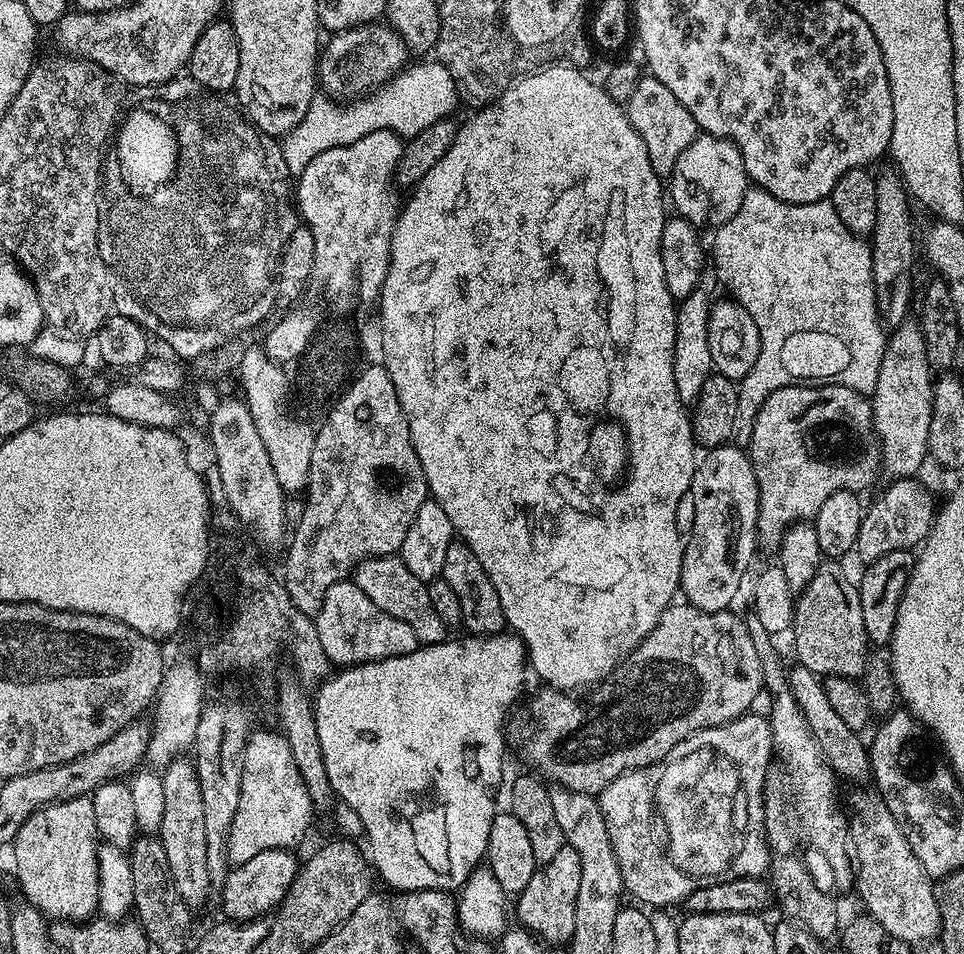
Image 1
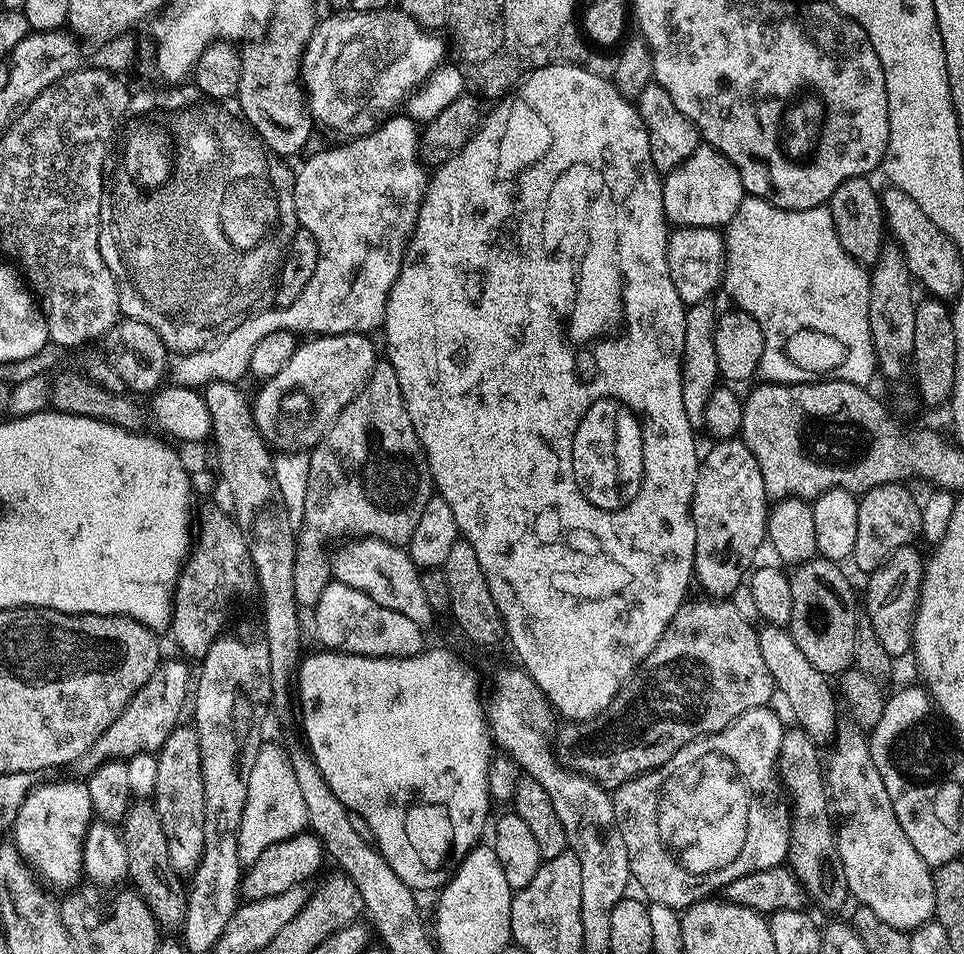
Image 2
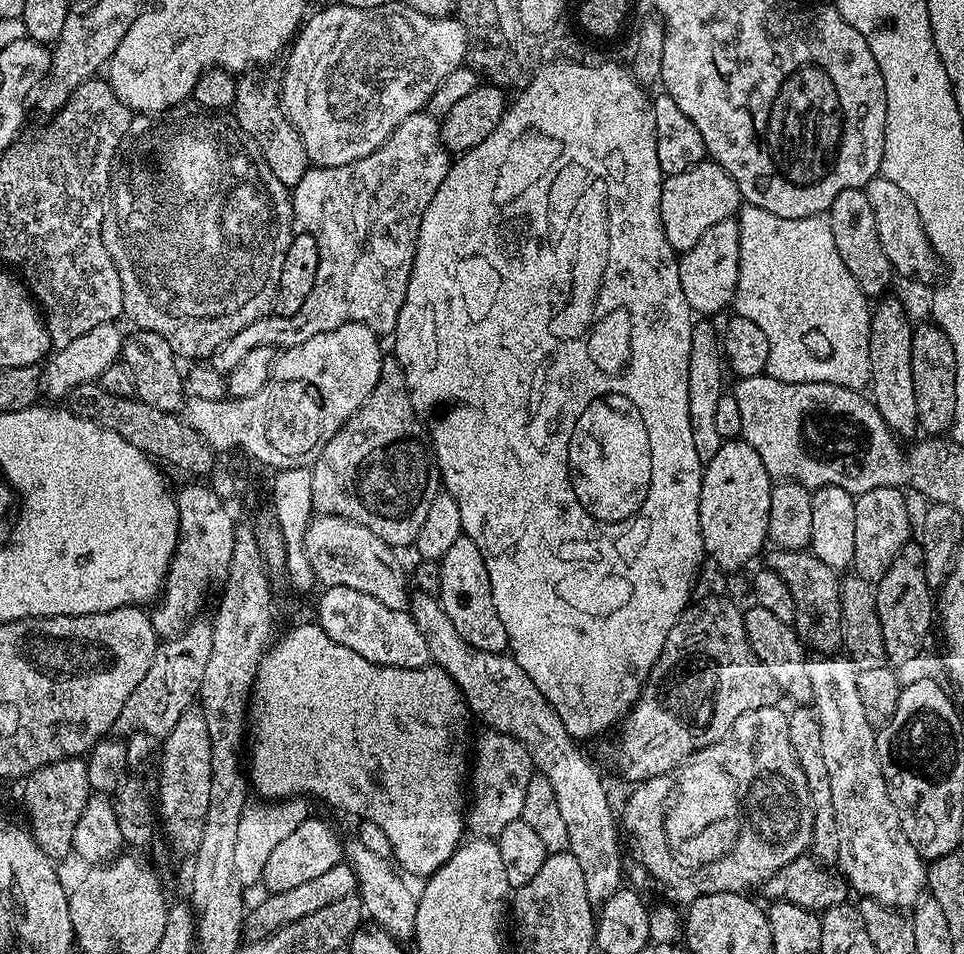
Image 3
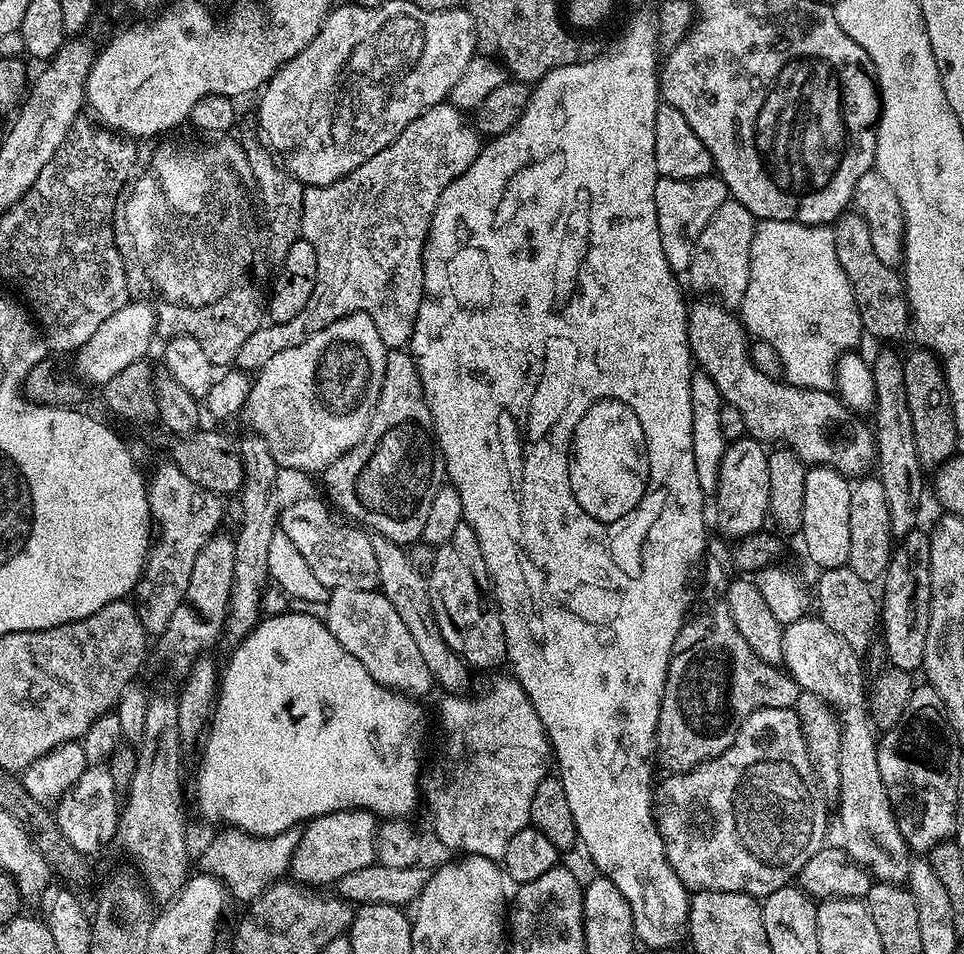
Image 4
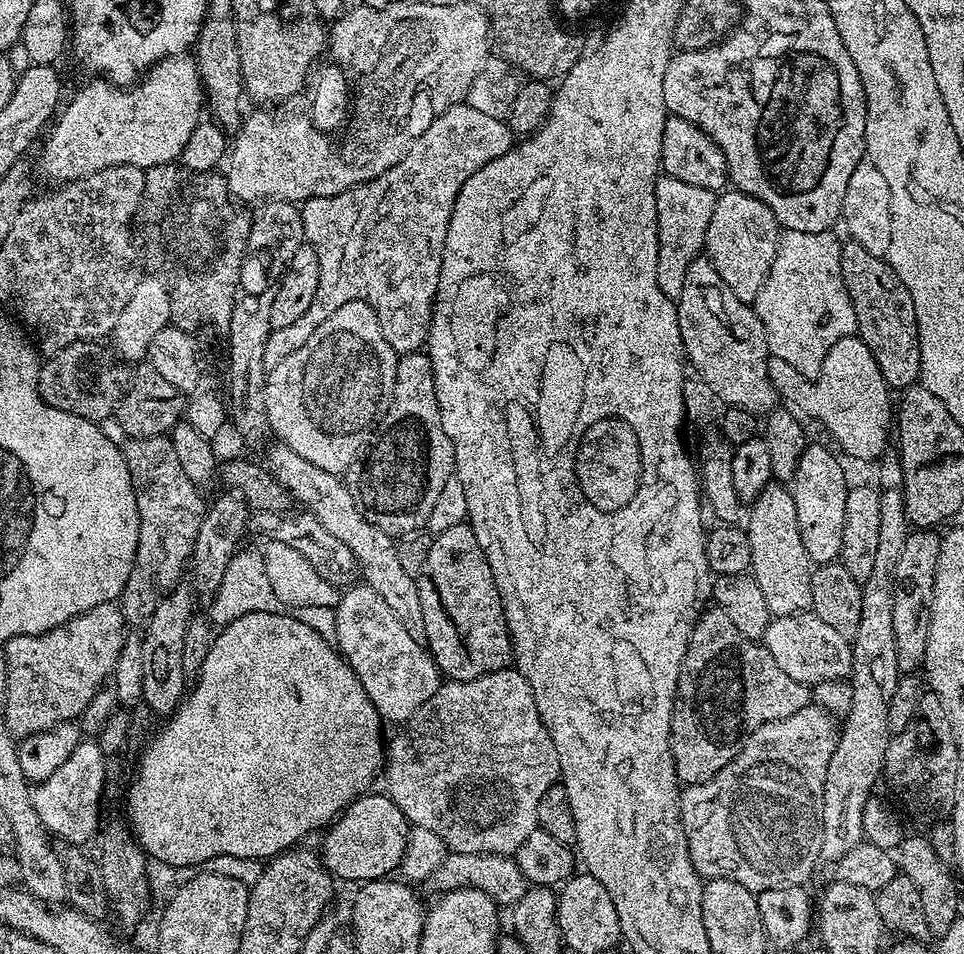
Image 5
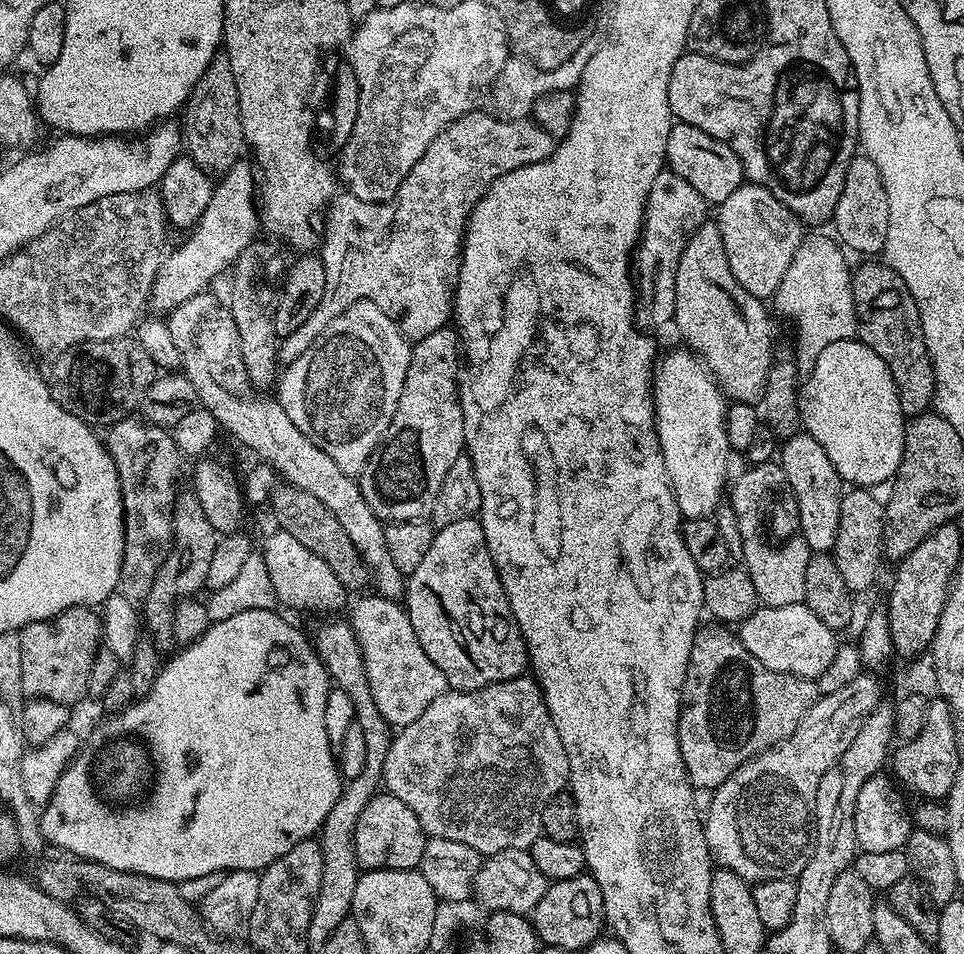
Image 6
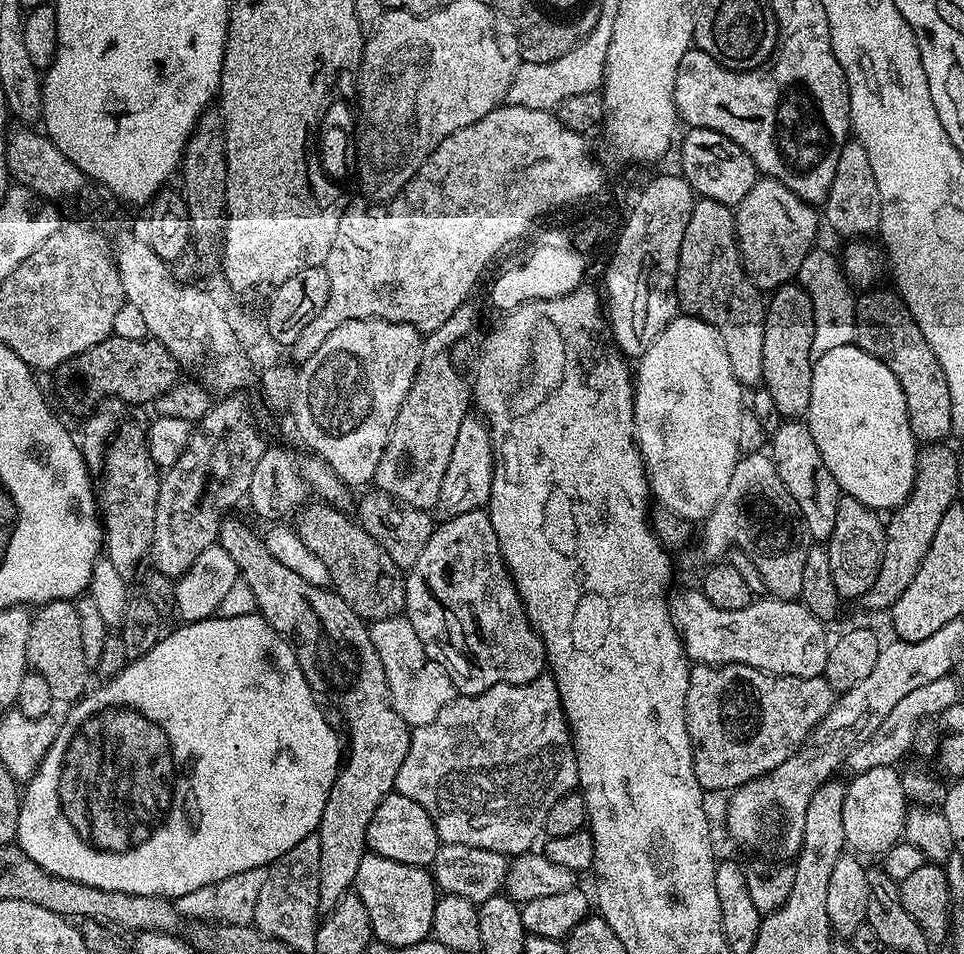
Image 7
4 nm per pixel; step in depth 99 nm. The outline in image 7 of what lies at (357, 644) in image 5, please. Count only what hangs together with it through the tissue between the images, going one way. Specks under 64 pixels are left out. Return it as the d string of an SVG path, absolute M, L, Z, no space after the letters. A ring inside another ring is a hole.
M403 615L373 620L368 624L370 642L374 642L374 650L378 650L378 658L382 658L382 670L388 683L388 699L394 711L409 726L434 722L438 710L442 710L457 695L454 685L438 666L422 650L422 642L418 642L418 634L414 634L414 626Z

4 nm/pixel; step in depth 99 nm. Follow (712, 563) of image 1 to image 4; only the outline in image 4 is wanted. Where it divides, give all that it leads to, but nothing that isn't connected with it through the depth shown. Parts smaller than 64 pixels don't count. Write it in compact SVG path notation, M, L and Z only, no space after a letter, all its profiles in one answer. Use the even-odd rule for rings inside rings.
M749 436L731 441L722 458L719 486L714 493L718 500L719 531L730 540L761 531L770 514L769 492L769 460L765 445Z

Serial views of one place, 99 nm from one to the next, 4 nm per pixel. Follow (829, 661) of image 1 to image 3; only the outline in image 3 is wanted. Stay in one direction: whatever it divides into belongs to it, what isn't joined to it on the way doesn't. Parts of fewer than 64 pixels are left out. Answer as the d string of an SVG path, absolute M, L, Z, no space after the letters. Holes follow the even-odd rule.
M772 550L768 556L767 567L775 570L782 578L782 582L790 586L790 594L794 594L794 627L801 644L816 654L835 653L844 642L840 609L841 577L837 569L826 566L826 562L819 560L810 550L803 552Z

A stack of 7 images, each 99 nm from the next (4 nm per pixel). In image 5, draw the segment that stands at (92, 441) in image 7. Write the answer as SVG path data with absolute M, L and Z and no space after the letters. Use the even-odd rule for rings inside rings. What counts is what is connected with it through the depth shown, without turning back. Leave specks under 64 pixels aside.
M168 436L132 440L130 446L126 459L138 506L140 537L136 560L118 603L125 625L132 630L143 630L154 614L157 601L181 583L180 575L183 572L185 575L189 567L194 542L204 521L206 499L205 493L186 478L186 470L178 463L178 454Z

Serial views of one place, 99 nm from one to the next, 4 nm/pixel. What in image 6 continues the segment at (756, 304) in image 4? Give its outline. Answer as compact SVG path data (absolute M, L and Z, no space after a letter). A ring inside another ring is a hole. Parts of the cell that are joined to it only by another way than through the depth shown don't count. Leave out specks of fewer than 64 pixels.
M812 236L801 239L794 258L778 286L774 303L776 308L792 320L796 327L796 353L794 359L801 373L806 374L818 362L818 354L834 342L850 340L856 336L856 311L852 297L852 272L844 261L846 252L835 239Z

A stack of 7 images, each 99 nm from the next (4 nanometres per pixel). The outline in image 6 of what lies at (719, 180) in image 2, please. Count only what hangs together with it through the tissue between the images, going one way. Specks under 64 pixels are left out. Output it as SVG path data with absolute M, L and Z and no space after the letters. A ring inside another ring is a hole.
M665 170L650 182L650 194L646 198L644 225L640 231L640 243L634 253L634 283L638 307L634 319L641 329L653 330L663 324L671 325L676 314L676 275L682 250L686 242L709 219L710 205L686 182L671 170Z

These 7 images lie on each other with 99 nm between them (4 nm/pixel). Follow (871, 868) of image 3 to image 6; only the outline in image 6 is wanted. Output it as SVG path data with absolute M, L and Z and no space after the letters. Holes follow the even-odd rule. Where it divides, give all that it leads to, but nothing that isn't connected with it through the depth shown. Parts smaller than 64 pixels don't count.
M805 603L777 608L761 606L739 625L738 635L746 650L750 650L750 654L754 654L762 666L775 672L809 678L820 676L822 670L830 666L838 643L837 633L827 628Z

